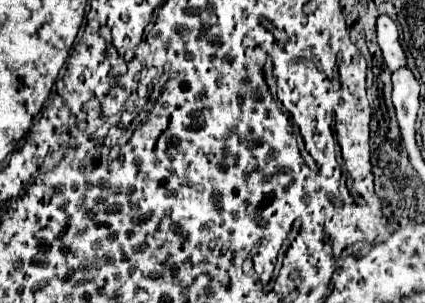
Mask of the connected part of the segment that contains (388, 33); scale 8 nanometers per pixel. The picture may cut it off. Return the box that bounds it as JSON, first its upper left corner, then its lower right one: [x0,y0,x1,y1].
[377,16,407,72]

